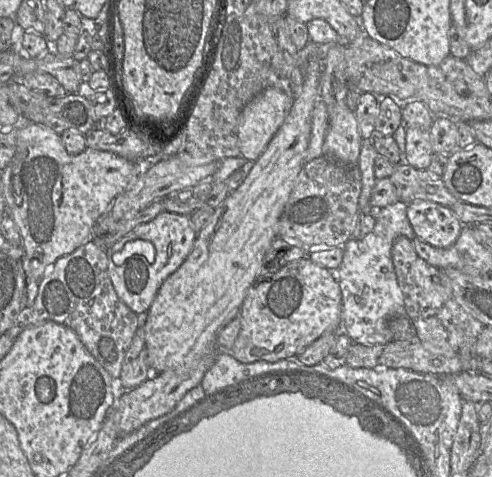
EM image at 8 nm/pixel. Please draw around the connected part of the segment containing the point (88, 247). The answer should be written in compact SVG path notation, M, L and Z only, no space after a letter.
M88 241L74 252L56 260L45 276L39 281L38 293L31 306L23 307L13 326L4 334L15 340L27 328L53 321L73 329L82 343L103 368L118 379L122 363L133 337L142 324L142 316L138 316L118 297L108 273L107 250L98 247L93 241Z

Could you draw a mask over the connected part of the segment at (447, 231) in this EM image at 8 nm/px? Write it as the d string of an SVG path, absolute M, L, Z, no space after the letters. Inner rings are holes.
M427 200L408 204L407 217L416 236L436 248L452 246L463 225L450 207Z

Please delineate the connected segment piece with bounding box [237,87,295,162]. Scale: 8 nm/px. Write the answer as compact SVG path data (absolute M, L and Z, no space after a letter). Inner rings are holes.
M269 87L248 102L238 119L242 157L256 161L288 116L293 101L284 91Z

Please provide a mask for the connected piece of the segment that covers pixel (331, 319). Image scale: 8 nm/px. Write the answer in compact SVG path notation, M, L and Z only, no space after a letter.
M309 257L292 261L273 274L258 276L249 287L240 312L240 332L230 353L242 363L277 362L296 358L325 332L342 324L342 293L337 271L315 264Z

